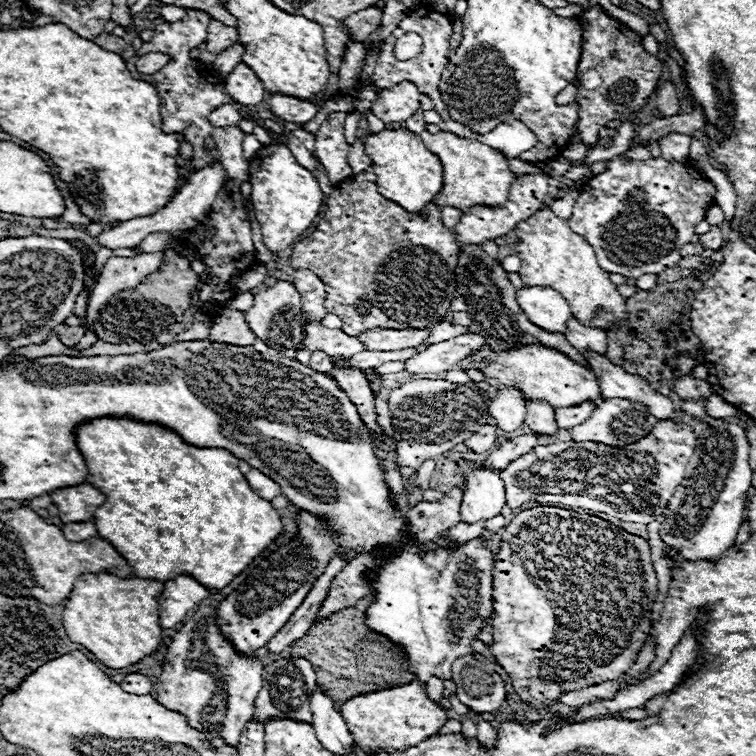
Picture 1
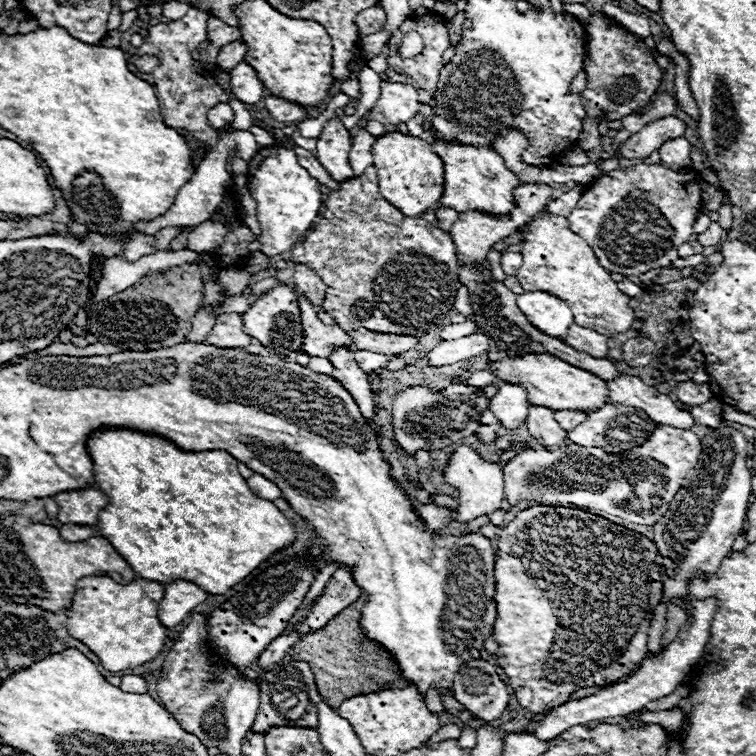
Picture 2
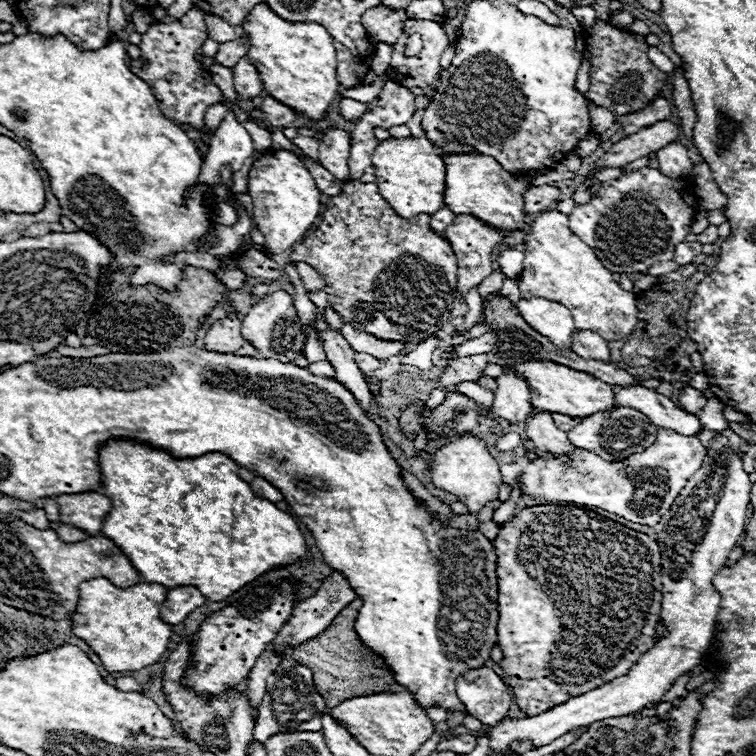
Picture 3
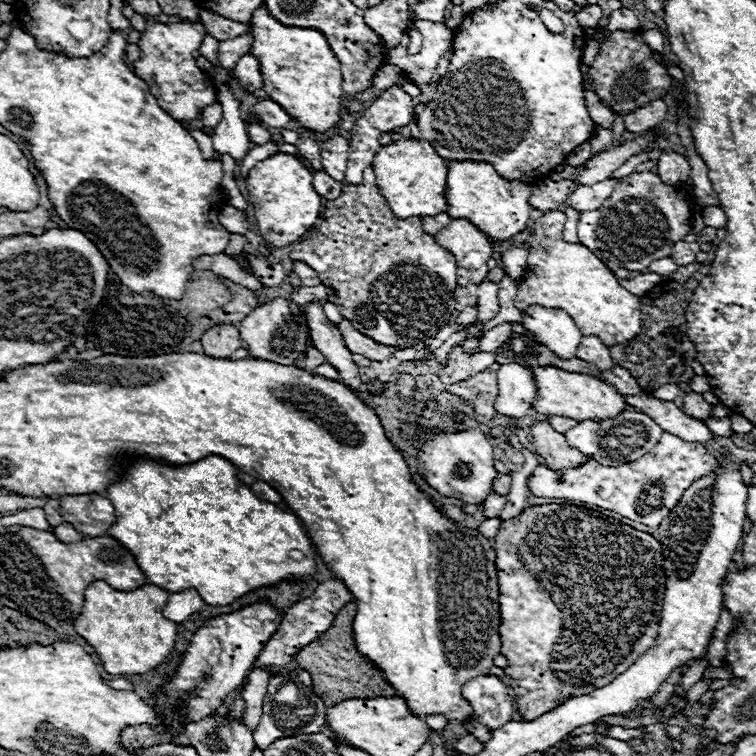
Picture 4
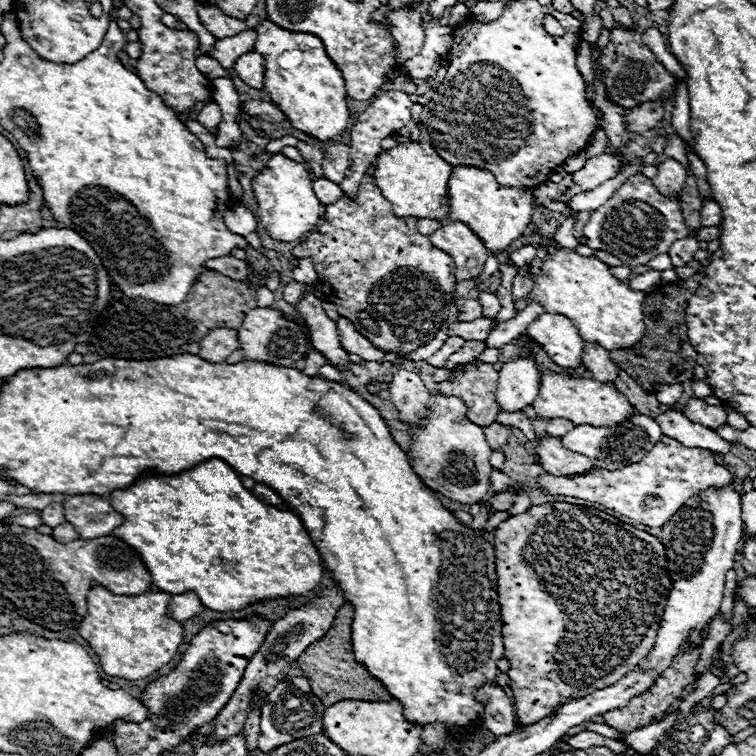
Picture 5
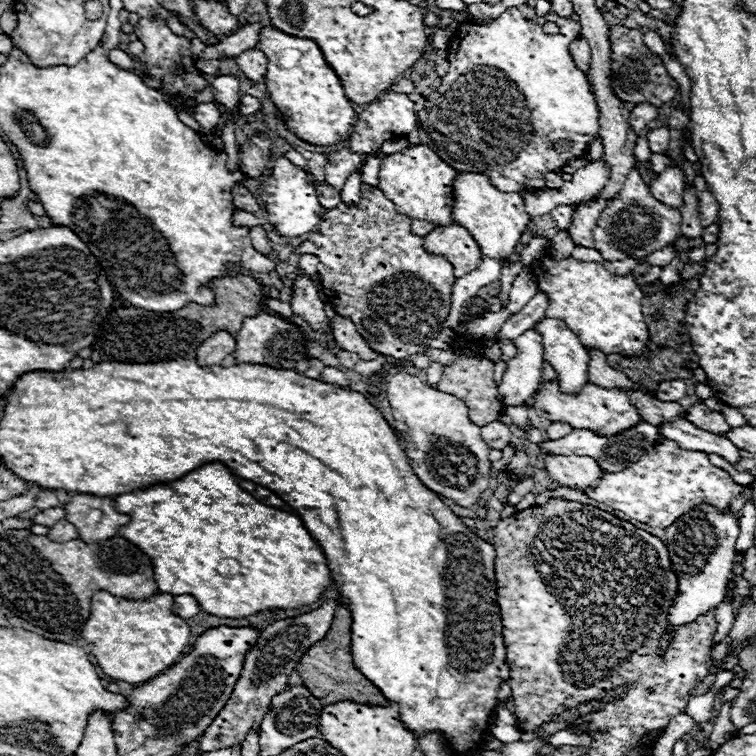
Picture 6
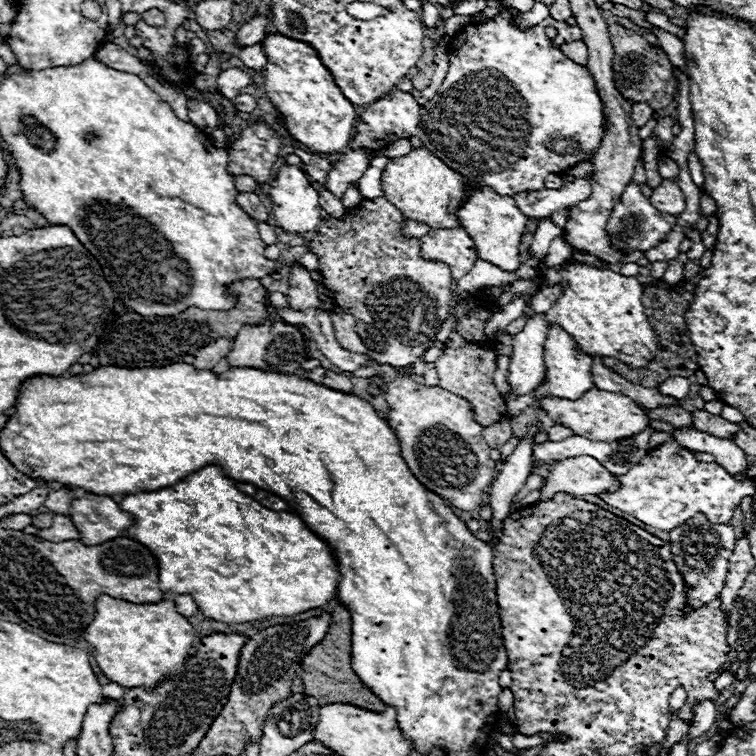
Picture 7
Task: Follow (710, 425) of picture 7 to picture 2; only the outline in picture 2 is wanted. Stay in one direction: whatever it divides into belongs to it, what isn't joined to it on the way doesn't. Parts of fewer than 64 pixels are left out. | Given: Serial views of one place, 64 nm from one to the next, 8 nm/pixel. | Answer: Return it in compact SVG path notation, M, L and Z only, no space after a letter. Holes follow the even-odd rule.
M692 380L678 382L674 394L686 406L700 406L700 404L704 404L712 398L712 392L710 392L708 384L694 384Z

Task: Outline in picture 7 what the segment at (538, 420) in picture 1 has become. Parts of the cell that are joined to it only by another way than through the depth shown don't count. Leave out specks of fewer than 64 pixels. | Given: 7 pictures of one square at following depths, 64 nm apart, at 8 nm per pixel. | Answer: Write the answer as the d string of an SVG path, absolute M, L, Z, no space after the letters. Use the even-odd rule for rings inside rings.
M576 456L566 460L556 460L548 468L546 486L540 490L540 500L550 500L556 492L566 494L600 494L604 490L618 490L614 474L608 472L598 460L590 456Z

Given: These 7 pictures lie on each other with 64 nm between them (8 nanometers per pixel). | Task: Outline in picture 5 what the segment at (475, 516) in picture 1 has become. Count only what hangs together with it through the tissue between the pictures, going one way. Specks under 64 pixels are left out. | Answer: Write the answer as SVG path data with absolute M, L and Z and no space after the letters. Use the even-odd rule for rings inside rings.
M398 370L390 382L390 396L396 408L400 410L400 418L412 426L412 450L410 456L414 462L414 472L420 480L444 494L450 500L462 504L478 504L486 496L490 488L490 454L492 448L486 442L482 426L466 420L466 406L456 396L432 396L422 380L408 370Z

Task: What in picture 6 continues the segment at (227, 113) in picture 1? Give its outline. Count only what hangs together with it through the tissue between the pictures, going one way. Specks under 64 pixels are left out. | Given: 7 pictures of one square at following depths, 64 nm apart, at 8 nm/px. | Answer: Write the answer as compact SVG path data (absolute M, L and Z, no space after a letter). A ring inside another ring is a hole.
M208 102L208 104L198 104L192 108L192 118L206 130L214 130L220 122L220 110L214 102Z

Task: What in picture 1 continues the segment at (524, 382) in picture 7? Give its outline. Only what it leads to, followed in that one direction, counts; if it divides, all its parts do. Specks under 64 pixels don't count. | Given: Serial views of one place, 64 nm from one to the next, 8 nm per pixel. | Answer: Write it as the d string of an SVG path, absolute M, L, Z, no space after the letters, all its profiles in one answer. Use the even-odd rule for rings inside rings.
M502 388L500 394L490 404L490 414L500 430L512 432L524 424L526 408L520 390L516 388Z

